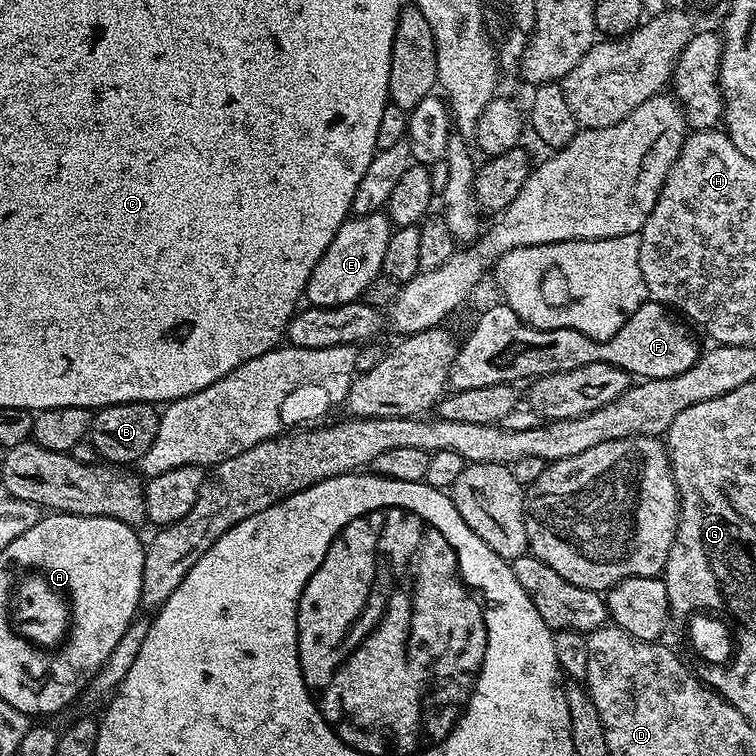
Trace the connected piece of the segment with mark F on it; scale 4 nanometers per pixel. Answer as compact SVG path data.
M653 300L645 301L613 338L606 341L592 340L592 348L604 348L604 356L596 356L596 359L604 364L612 364L640 380L661 380L685 373L690 366L696 364L700 346L692 334L693 329L669 315L671 313L665 305Z

